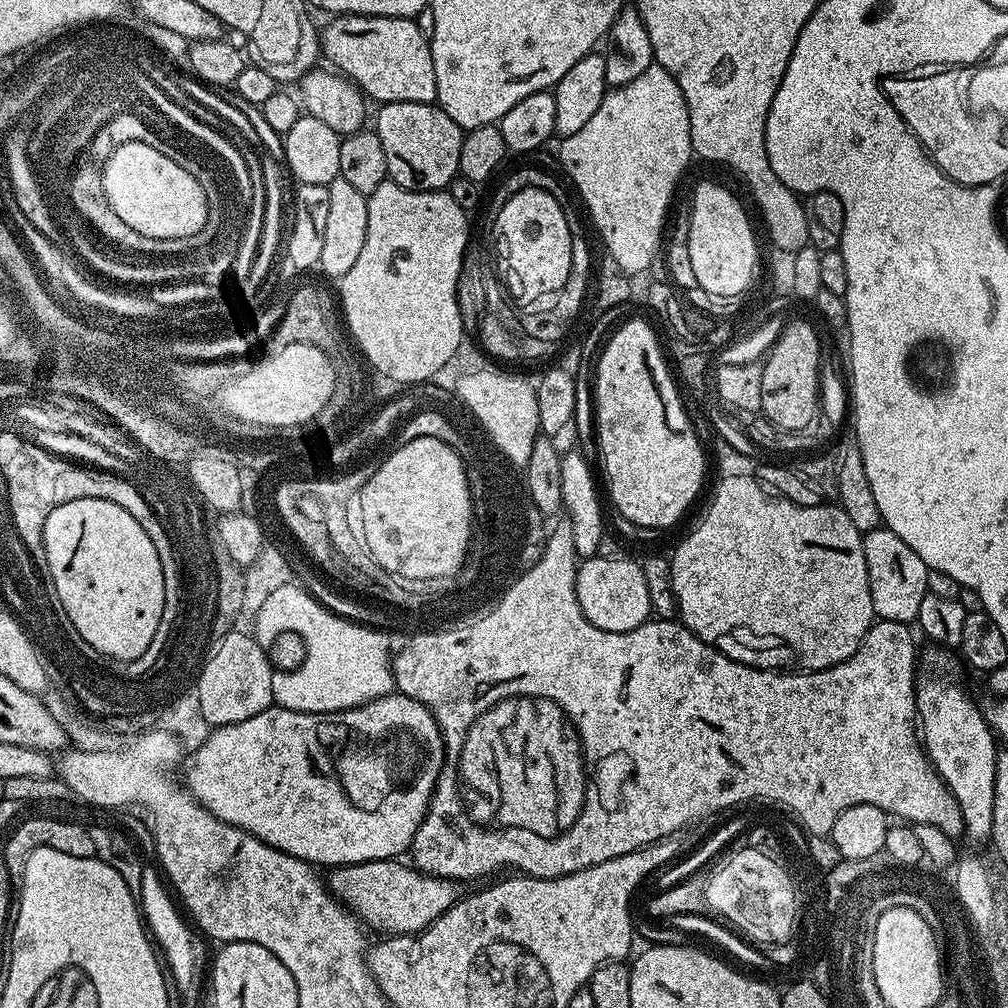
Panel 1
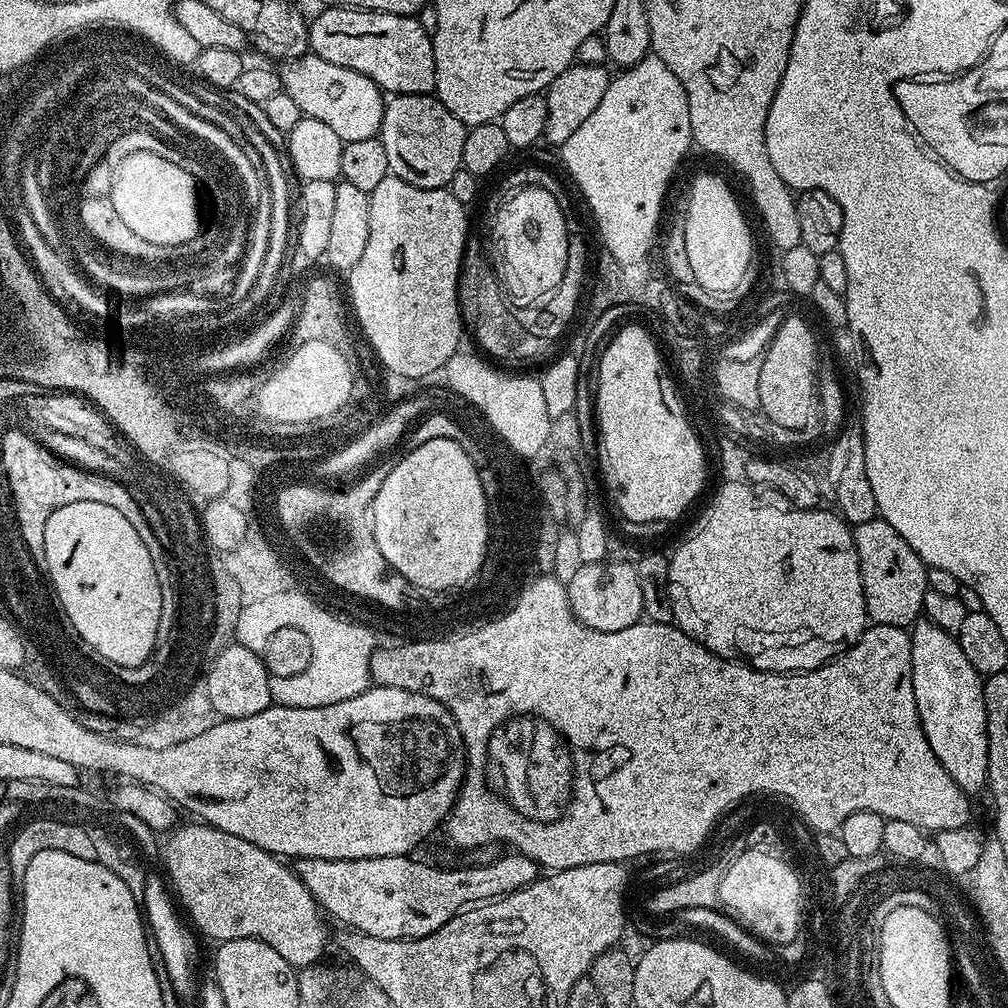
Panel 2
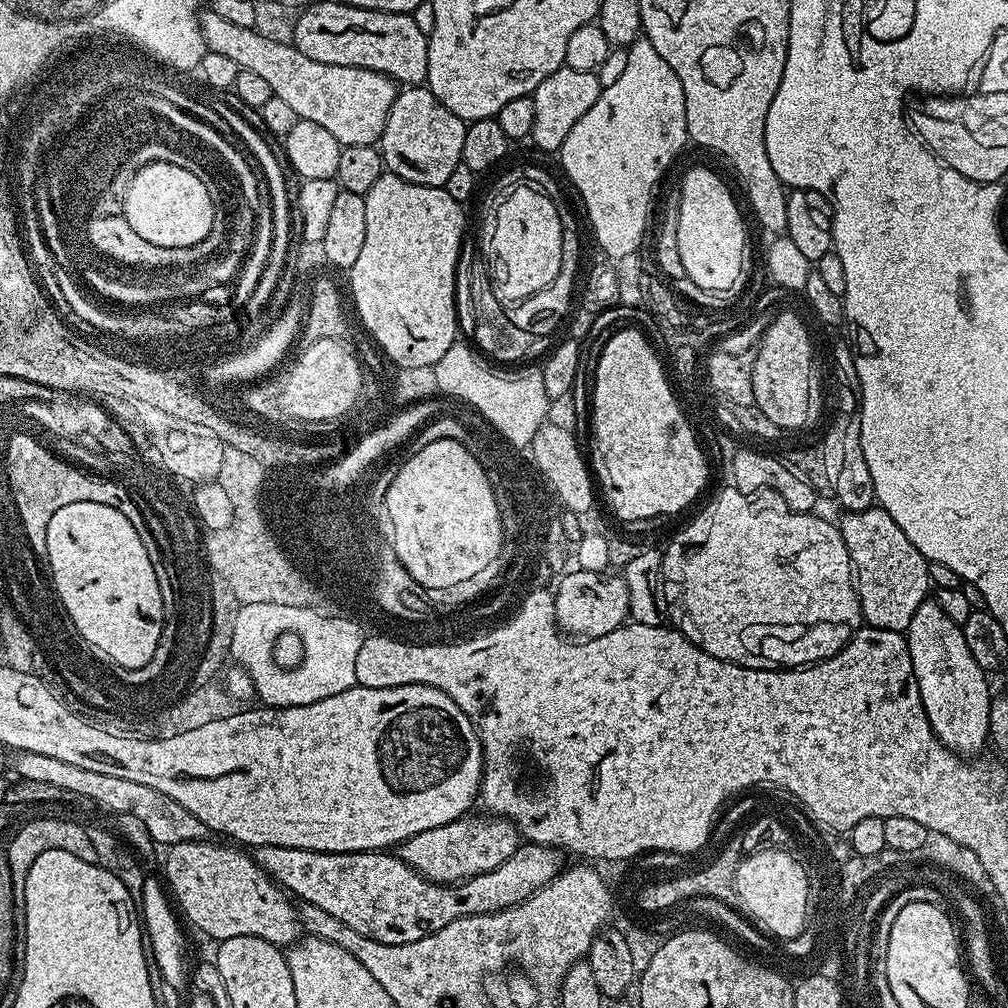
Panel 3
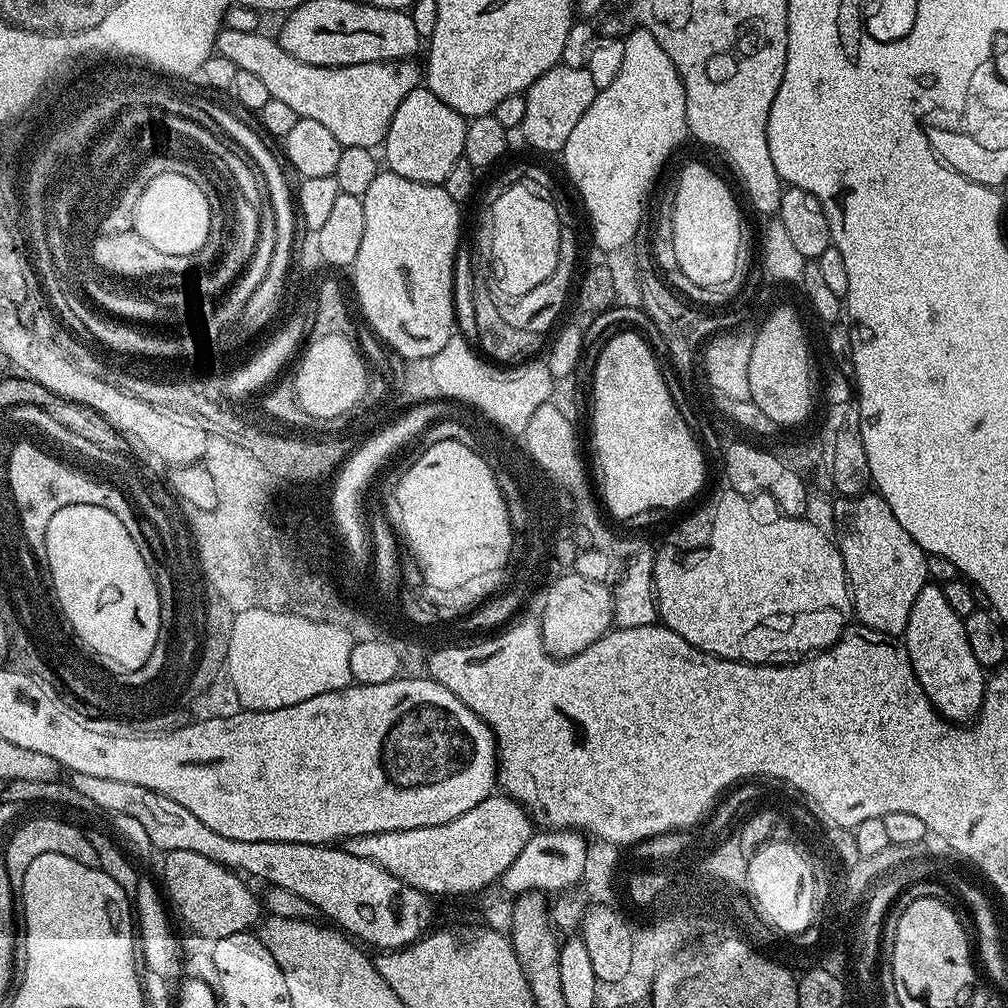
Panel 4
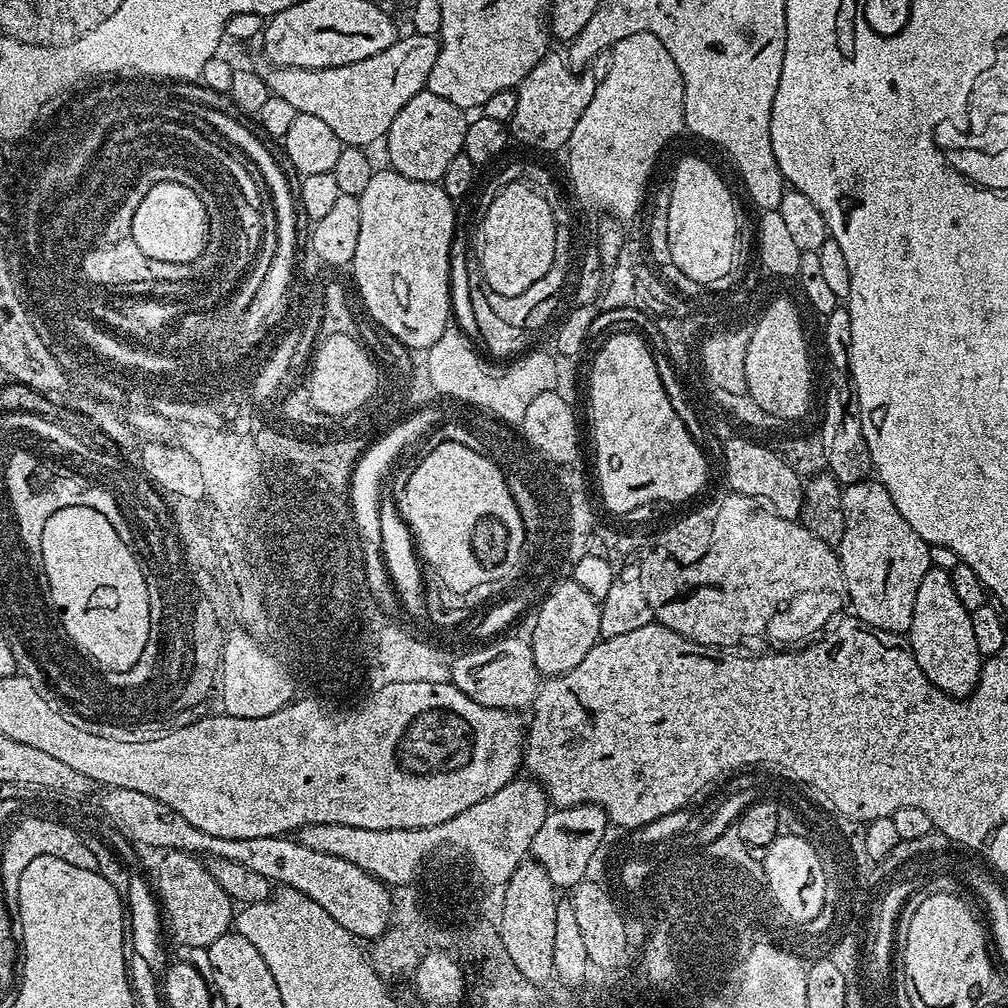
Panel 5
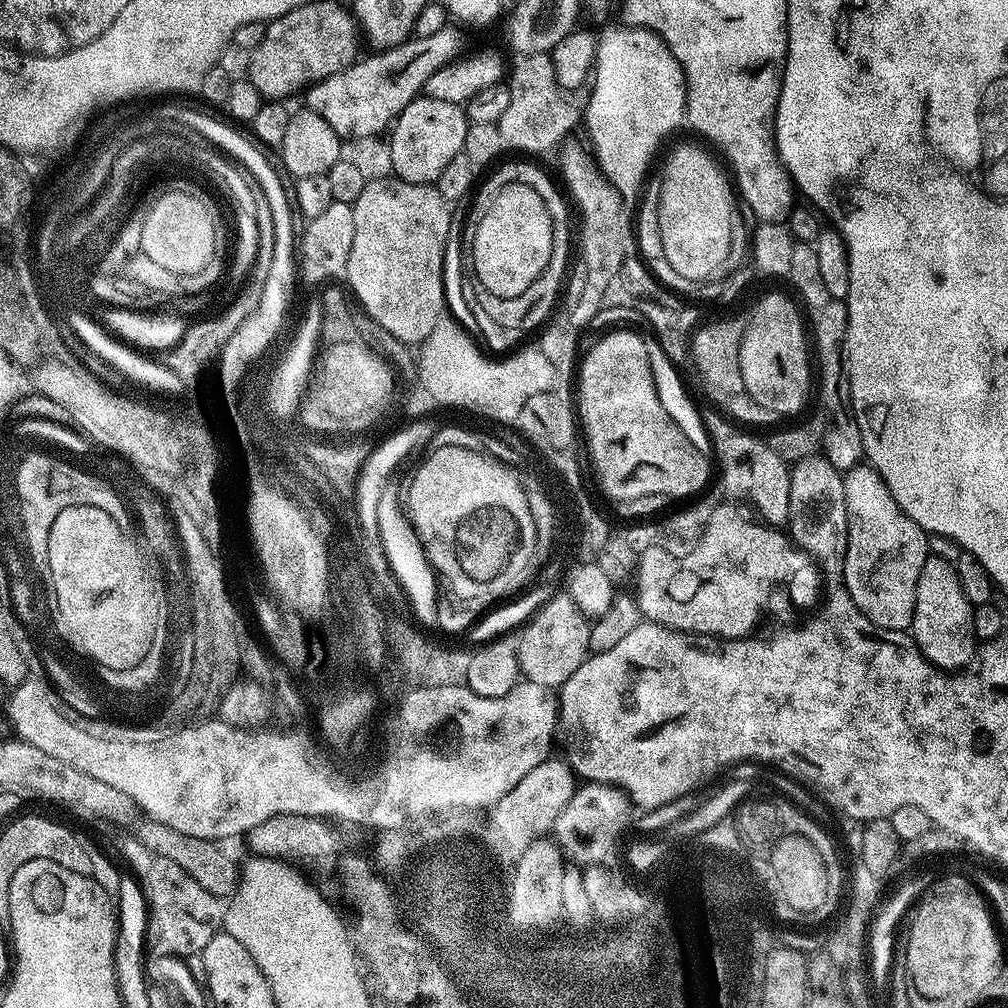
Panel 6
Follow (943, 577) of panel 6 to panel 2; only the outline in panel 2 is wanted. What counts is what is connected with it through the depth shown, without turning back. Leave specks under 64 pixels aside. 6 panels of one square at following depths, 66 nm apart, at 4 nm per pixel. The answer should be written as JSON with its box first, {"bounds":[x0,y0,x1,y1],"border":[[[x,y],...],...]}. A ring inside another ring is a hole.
{"bounds":[910,618,989,796],"border":[[[921,618],[910,629],[915,706],[924,737],[935,757],[964,792],[974,796],[988,781],[989,740],[986,738],[986,708],[983,676],[970,666],[953,633]]]}

